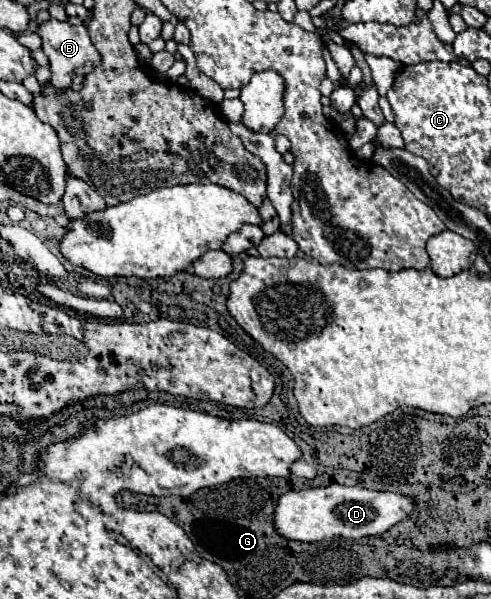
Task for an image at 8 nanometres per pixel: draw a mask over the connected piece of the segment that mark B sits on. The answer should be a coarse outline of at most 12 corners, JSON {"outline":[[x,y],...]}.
{"outline":[[48,19],[38,25],[52,85],[88,75],[100,53],[86,25]]}

